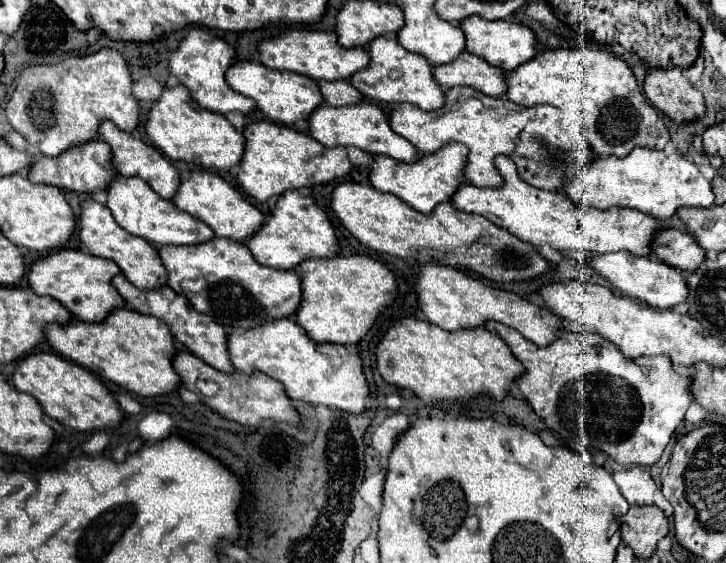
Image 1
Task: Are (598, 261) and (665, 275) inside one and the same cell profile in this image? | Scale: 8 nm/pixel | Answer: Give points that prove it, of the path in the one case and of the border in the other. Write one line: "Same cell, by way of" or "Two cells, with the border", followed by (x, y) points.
Same cell, by way of (632, 269)

